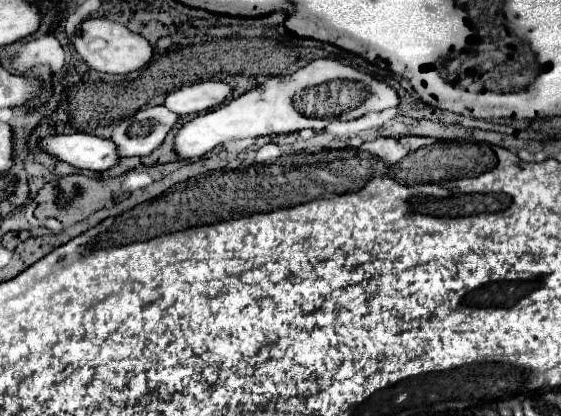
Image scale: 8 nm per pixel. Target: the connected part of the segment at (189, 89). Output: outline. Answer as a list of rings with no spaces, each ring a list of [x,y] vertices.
[[[205,80],[171,92],[165,98],[165,104],[169,110],[181,116],[187,116],[187,114],[199,114],[199,112],[211,110],[223,104],[231,94],[233,94],[231,84],[219,82],[219,80]]]

